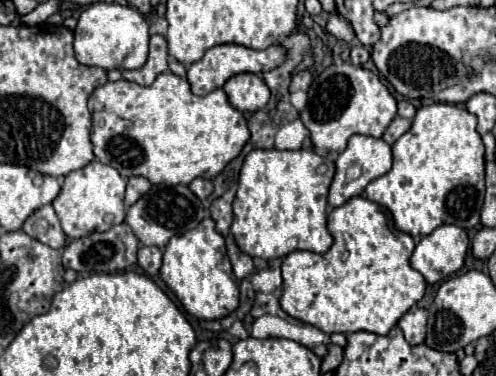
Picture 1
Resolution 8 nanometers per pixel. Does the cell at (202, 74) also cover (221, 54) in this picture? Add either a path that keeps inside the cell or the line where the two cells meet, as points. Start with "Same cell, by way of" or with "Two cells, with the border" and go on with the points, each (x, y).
Same cell, by way of (220, 73)

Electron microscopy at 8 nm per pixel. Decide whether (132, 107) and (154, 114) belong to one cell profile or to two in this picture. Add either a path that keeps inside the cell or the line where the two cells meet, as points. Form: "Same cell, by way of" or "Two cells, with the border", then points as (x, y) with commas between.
Same cell, by way of (143, 112)

